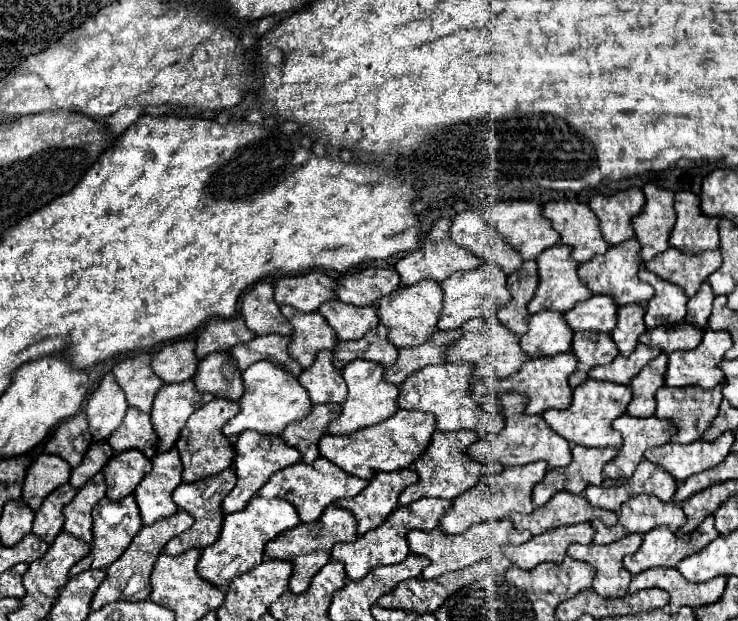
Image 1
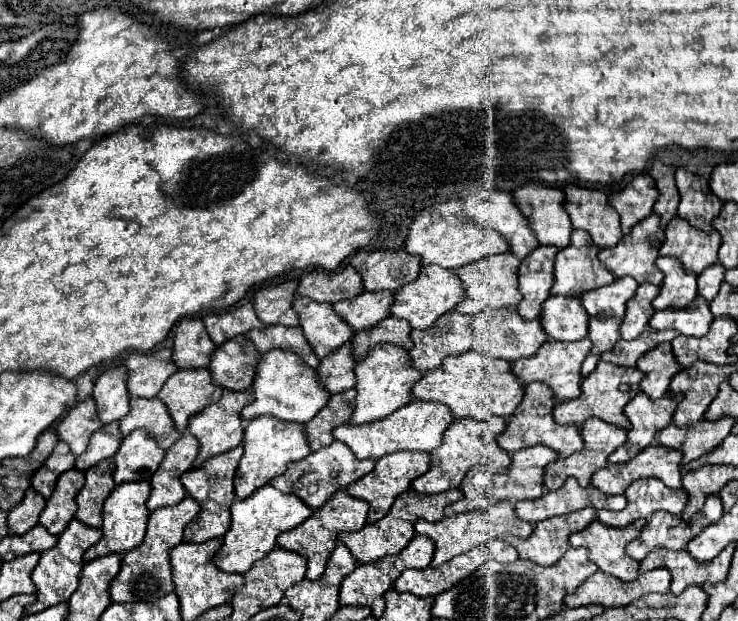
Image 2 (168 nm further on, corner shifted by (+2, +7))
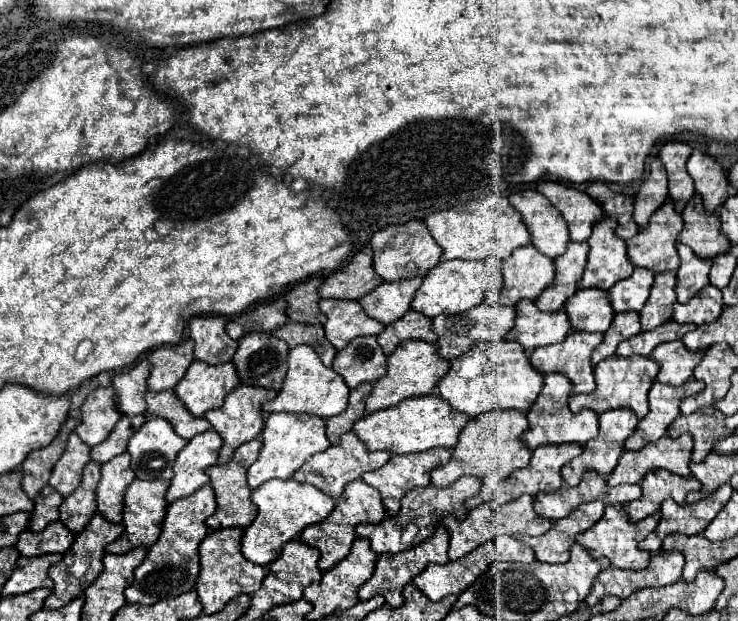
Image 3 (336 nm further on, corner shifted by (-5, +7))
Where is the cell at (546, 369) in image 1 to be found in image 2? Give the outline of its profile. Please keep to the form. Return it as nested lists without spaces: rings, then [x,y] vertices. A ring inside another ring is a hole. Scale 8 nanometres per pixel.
[[[580,339],[574,343],[560,343],[560,341],[546,341],[536,355],[526,357],[526,359],[518,359],[512,363],[512,373],[524,383],[534,383],[534,381],[542,381],[546,383],[552,391],[554,391],[554,399],[556,401],[570,401],[580,397],[580,365],[584,361],[584,357],[588,355],[592,343],[588,339]]]

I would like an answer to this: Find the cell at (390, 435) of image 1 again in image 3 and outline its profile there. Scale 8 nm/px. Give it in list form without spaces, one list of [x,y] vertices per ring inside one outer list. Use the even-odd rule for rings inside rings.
[[[421,395],[407,397],[395,407],[381,409],[377,413],[367,413],[353,427],[357,437],[367,445],[369,451],[389,451],[389,453],[419,453],[439,445],[455,447],[459,441],[459,433],[473,417],[455,411],[443,397],[439,395]]]

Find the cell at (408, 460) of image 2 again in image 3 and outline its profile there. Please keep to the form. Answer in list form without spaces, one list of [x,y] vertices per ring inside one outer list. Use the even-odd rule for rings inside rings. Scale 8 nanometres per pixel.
[[[437,447],[437,449],[429,449],[429,451],[423,451],[423,453],[415,453],[415,455],[391,455],[389,463],[385,463],[381,469],[377,471],[369,471],[363,475],[363,481],[369,483],[371,487],[375,487],[381,497],[383,497],[383,503],[385,503],[385,509],[389,515],[395,515],[401,507],[401,499],[407,491],[411,491],[413,487],[423,487],[423,485],[429,485],[431,483],[431,471],[435,467],[441,467],[441,465],[447,465],[451,461],[451,455],[453,455],[453,449],[443,449],[443,447]]]

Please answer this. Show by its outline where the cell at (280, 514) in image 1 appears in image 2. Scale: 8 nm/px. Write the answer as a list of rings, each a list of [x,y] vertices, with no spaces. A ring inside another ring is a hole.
[[[264,485],[250,497],[232,503],[232,525],[222,537],[222,547],[214,553],[214,565],[230,573],[246,573],[254,561],[262,559],[276,547],[276,537],[312,515],[312,509],[296,495],[284,495],[272,485]]]

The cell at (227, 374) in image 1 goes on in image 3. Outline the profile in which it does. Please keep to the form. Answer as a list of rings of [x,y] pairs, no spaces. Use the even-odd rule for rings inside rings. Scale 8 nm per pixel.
[[[247,333],[239,341],[233,363],[243,383],[279,391],[287,373],[287,353],[287,343],[271,333]]]

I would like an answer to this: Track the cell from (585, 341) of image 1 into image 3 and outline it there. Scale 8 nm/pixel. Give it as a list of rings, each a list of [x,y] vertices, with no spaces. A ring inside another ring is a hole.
[[[625,311],[625,313],[617,313],[609,331],[605,331],[605,339],[601,341],[601,345],[593,351],[591,355],[591,363],[597,365],[599,361],[607,359],[609,355],[615,353],[617,345],[633,335],[637,335],[641,331],[641,323],[639,323],[639,313],[633,311]]]

